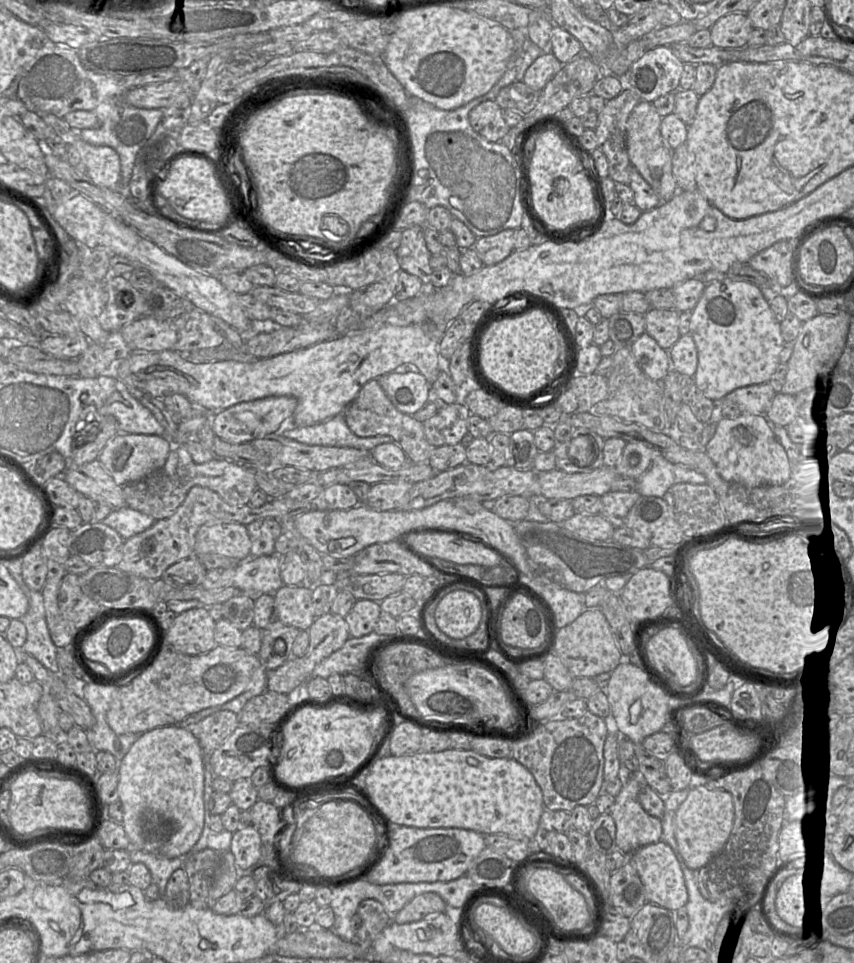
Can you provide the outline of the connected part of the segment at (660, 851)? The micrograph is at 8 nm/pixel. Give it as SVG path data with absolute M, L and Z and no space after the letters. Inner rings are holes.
M662 840L640 847L633 852L633 865L642 882L646 902L675 911L685 907L688 899L681 867L672 848Z

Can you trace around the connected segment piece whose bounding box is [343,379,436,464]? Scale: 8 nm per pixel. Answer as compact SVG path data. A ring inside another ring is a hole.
M378 379L363 385L355 399L343 412L349 429L359 437L389 436L405 452L408 462L421 464L428 462L433 447L426 439L424 424L412 415L400 412L390 401L380 386Z

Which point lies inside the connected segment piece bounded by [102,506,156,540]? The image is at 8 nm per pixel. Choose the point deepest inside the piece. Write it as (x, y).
(127, 522)

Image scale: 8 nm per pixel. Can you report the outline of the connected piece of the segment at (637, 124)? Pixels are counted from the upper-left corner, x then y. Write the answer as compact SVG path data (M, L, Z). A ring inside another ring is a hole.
M640 101L631 111L625 130L627 154L631 165L653 188L661 202L670 200L678 191L672 172L672 151L663 140L660 132L662 117L652 103Z

